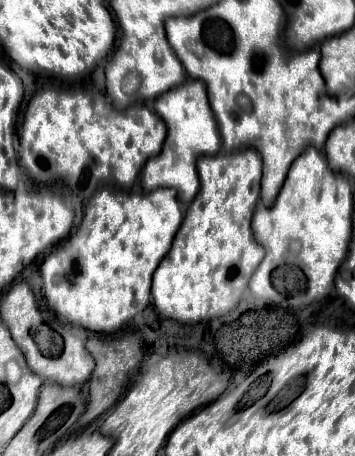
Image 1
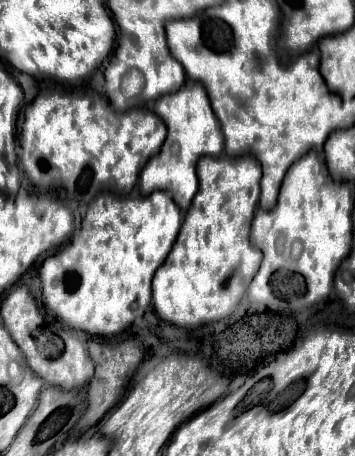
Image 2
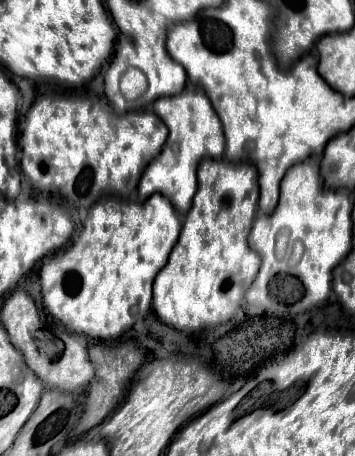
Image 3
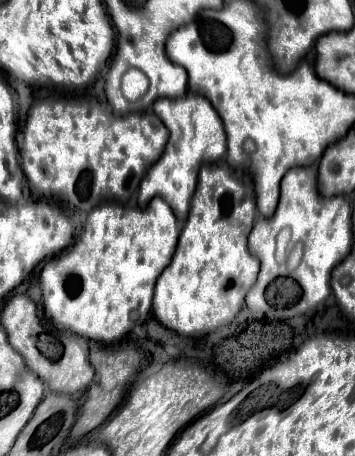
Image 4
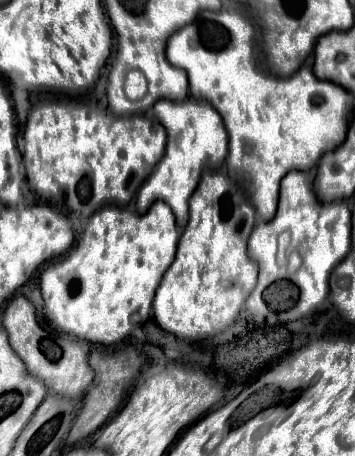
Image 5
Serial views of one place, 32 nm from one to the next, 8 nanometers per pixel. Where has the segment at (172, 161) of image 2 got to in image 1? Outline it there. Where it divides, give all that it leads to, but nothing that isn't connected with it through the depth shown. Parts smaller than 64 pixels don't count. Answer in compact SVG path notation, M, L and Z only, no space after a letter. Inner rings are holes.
M186 78L184 84L156 98L154 110L166 122L168 136L162 152L150 158L142 170L142 190L152 192L156 188L172 188L176 190L180 204L188 206L198 192L198 174L196 174L198 156L204 154L212 156L222 150L222 136L218 130L218 122L212 114L212 108L208 104L206 88L200 80Z

